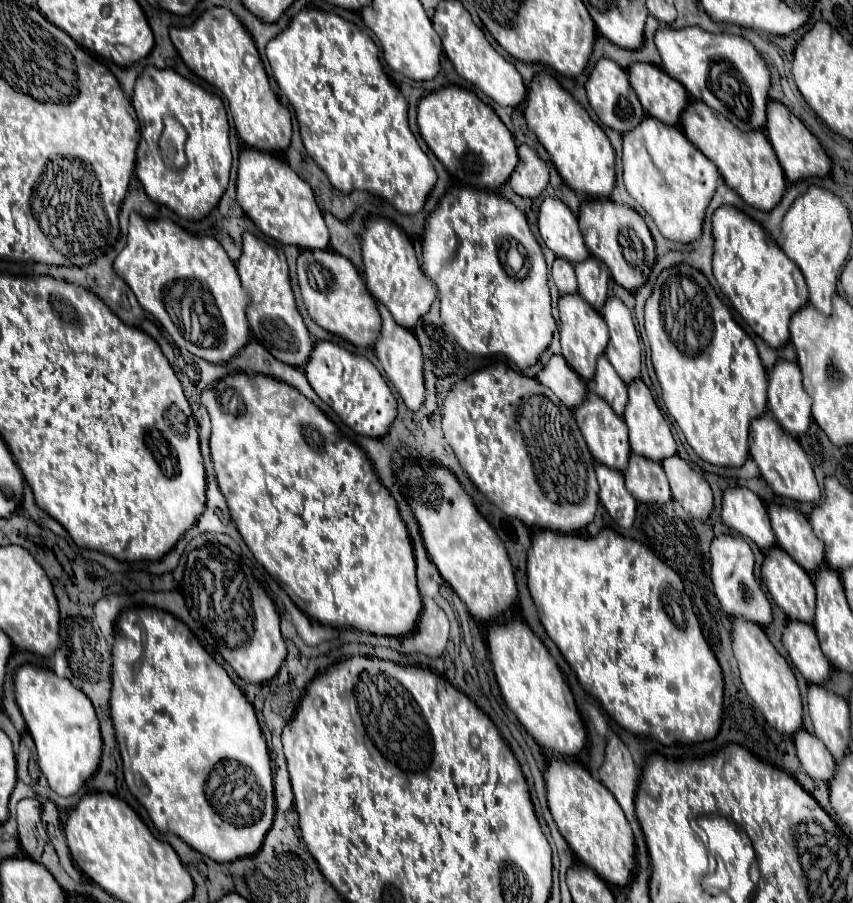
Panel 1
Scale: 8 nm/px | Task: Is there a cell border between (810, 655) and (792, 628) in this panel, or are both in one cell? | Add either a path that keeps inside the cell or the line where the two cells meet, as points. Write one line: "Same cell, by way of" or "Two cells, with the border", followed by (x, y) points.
Same cell, by way of (804, 641)

